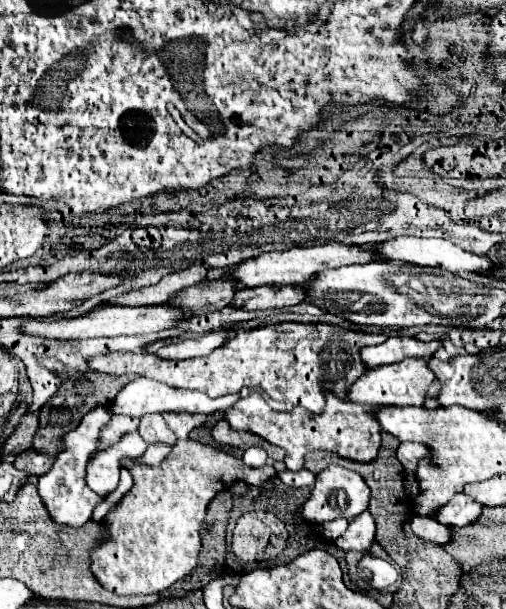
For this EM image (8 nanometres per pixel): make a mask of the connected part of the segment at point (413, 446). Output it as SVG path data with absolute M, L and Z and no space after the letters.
M402 443L396 451L404 471L414 477L416 475L416 467L422 459L430 457L430 447L422 447L422 443Z

